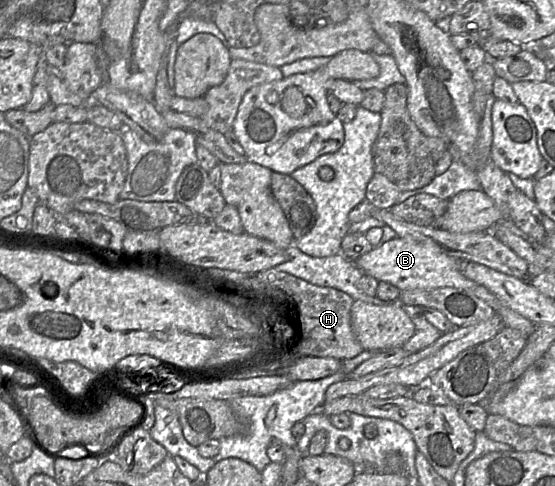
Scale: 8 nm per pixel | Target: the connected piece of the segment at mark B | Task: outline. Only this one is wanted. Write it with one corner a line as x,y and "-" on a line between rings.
396,237
373,247
371,251
358,257
353,262
364,274
374,277
379,282
390,283
401,291
447,286
470,291
492,307
502,317
506,327
517,329
522,335
528,337
535,329
533,322
503,305
486,287
466,278
460,270
460,258
433,240

